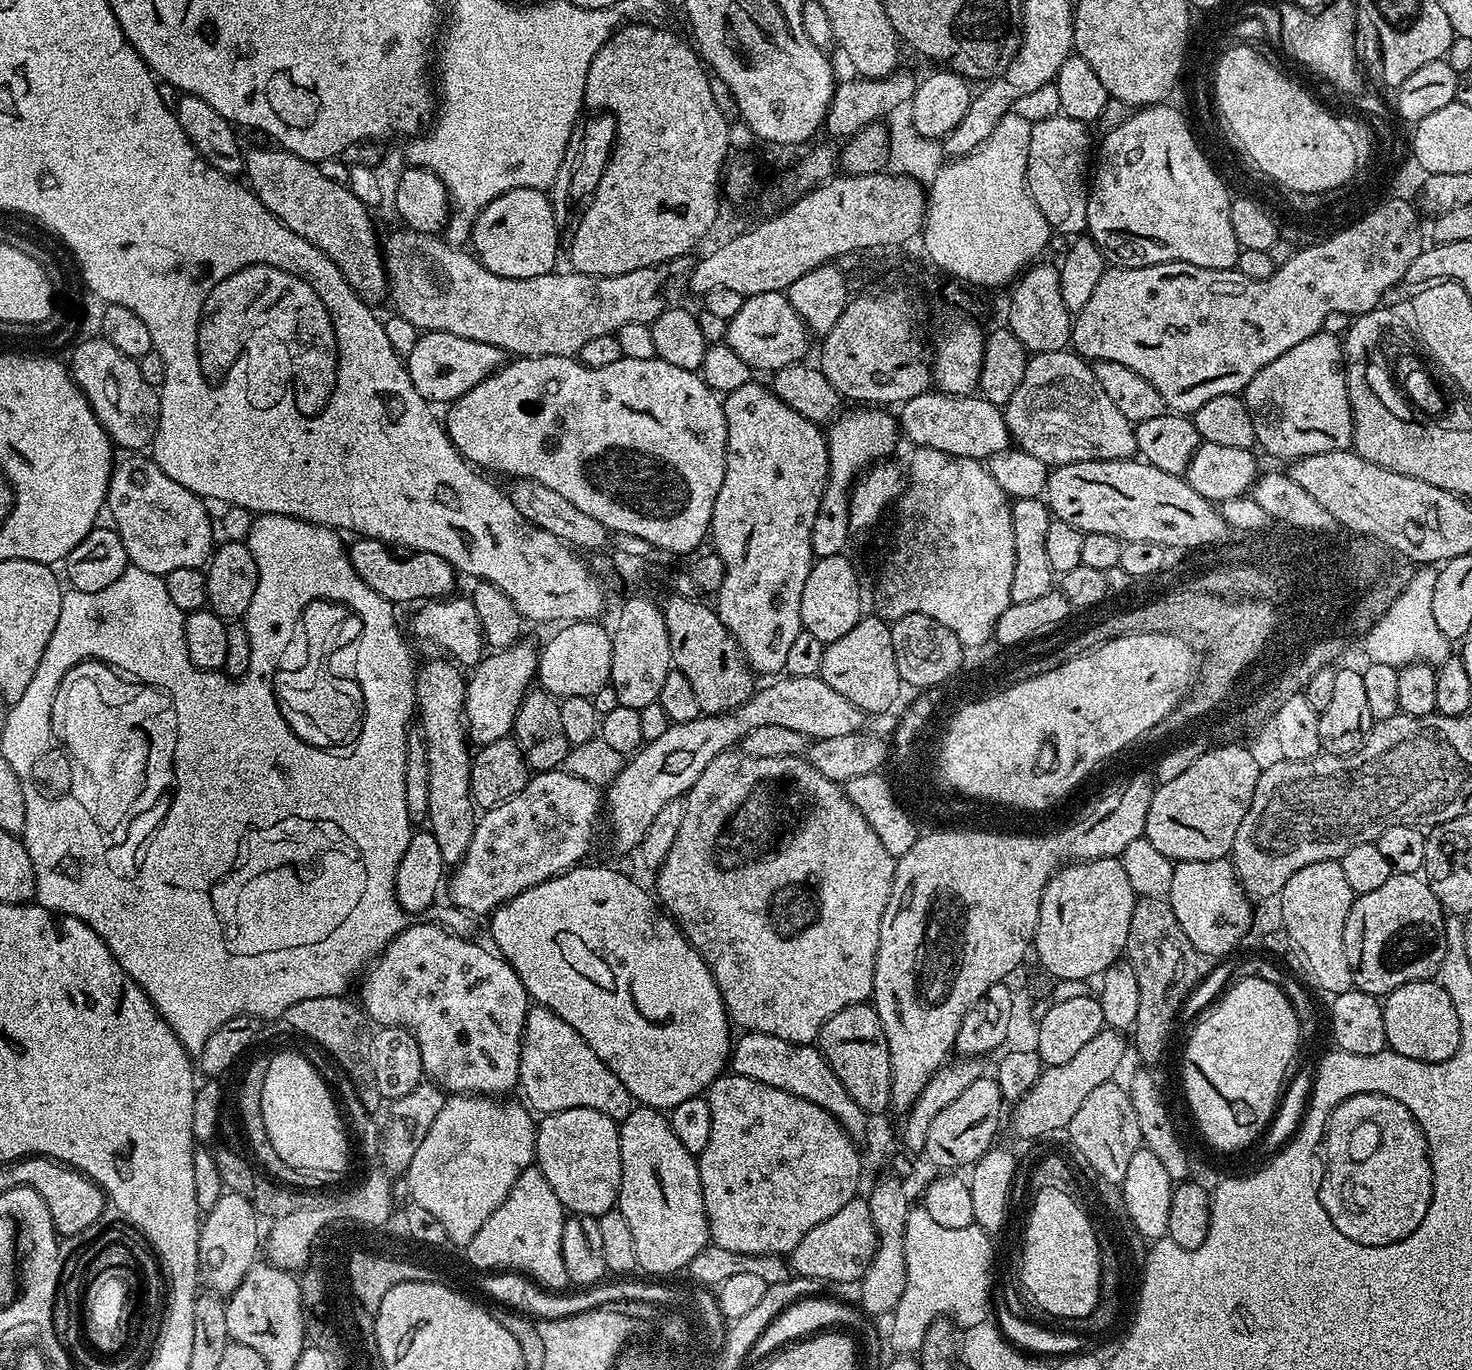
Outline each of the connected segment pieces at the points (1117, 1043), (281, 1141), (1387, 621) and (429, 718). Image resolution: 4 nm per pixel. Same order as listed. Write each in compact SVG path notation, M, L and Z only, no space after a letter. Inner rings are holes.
M1105 1027L1098 1033L1070 1062L1065 1064L1049 1064L1041 1071L1040 1076L1030 1086L1030 1090L1015 1101L1012 1112L1012 1128L1024 1140L1032 1140L1035 1136L1048 1136L1051 1132L1067 1129L1070 1118L1078 1114L1078 1106L1086 1102L1086 1097L1117 1074L1120 1063L1124 1060L1123 1031Z
M280 1052L271 1057L262 1082L262 1122L270 1134L270 1146L290 1166L303 1172L340 1172L348 1164L350 1136L332 1096L332 1089L307 1055Z
M1420 566L1415 569L1416 573L1408 580L1408 585L1396 592L1396 600L1376 620L1367 634L1362 639L1362 648L1368 651L1367 659L1374 664L1385 664L1401 669L1406 664L1414 664L1423 661L1431 666L1439 666L1450 654L1450 642L1442 630L1438 630L1438 622L1434 622L1434 582L1436 581L1437 569L1432 566Z
M439 659L419 665L416 674L416 706L418 728L424 734L428 762L426 820L438 842L445 865L455 866L466 854L466 850L470 850L470 838L474 838L478 819L478 809L472 803L470 790L470 770L474 752L470 747L464 718L465 673L460 673L463 671L451 659Z

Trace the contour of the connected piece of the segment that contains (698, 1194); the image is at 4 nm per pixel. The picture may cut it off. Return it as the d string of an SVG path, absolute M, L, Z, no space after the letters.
M633 1107L631 1114L619 1121L620 1153L622 1154L622 1178L618 1211L626 1217L630 1234L634 1238L634 1250L638 1253L636 1267L652 1278L668 1278L671 1272L687 1269L688 1264L698 1254L698 1250L708 1247L708 1219L702 1198L702 1182L697 1157L692 1156L682 1142L674 1135L672 1121L663 1111Z

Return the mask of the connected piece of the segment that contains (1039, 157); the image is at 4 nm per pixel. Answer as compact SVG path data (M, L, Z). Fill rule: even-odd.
M1059 114L1033 123L1027 154L1027 186L1042 216L1055 233L1081 235L1088 227L1088 169L1090 162L1089 125Z

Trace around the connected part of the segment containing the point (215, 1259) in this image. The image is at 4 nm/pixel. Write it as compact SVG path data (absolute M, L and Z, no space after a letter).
M225 1191L222 1198L218 1198L218 1206L210 1210L203 1217L200 1226L200 1241L198 1242L198 1254L200 1255L200 1278L205 1285L209 1284L211 1291L216 1294L231 1294L246 1278L250 1266L257 1263L256 1251L262 1248L262 1228L256 1225L258 1215L249 1197L237 1192Z

